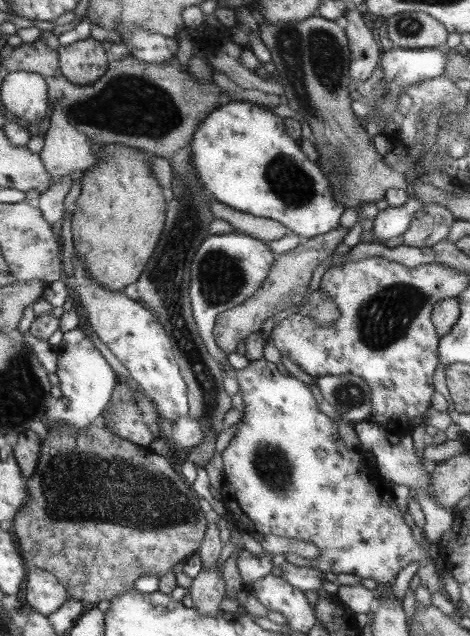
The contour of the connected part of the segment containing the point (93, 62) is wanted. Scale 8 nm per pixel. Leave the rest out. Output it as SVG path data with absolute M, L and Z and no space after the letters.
M90 36L71 45L58 47L58 67L63 77L75 85L89 85L98 81L109 68L111 55L101 42Z

